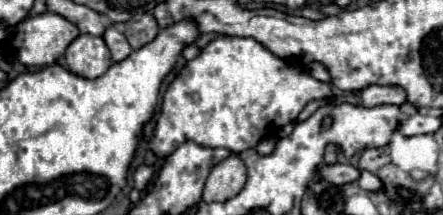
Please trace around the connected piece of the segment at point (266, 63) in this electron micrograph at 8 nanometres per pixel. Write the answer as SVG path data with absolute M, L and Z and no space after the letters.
M216 37L206 47L200 49L200 55L188 61L174 81L168 85L162 97L162 109L158 121L154 125L154 137L150 139L150 149L156 157L170 155L184 141L194 141L202 147L226 147L234 153L252 149L260 143L262 133L266 135L266 127L280 129L300 115L312 99L322 99L332 95L330 83L322 83L314 79L304 67L288 63L286 59L276 57L262 43L252 37Z

